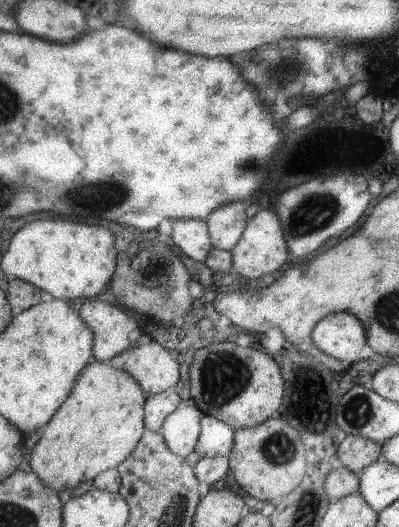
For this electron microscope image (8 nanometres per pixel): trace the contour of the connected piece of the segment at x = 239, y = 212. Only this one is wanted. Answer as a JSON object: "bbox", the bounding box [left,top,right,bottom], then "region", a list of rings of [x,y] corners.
{"bbox":[206,203,250,251],"region":[[[231,203],[215,209],[206,221],[211,231],[213,246],[219,250],[232,251],[241,241],[250,218],[247,209],[250,203]]]}

